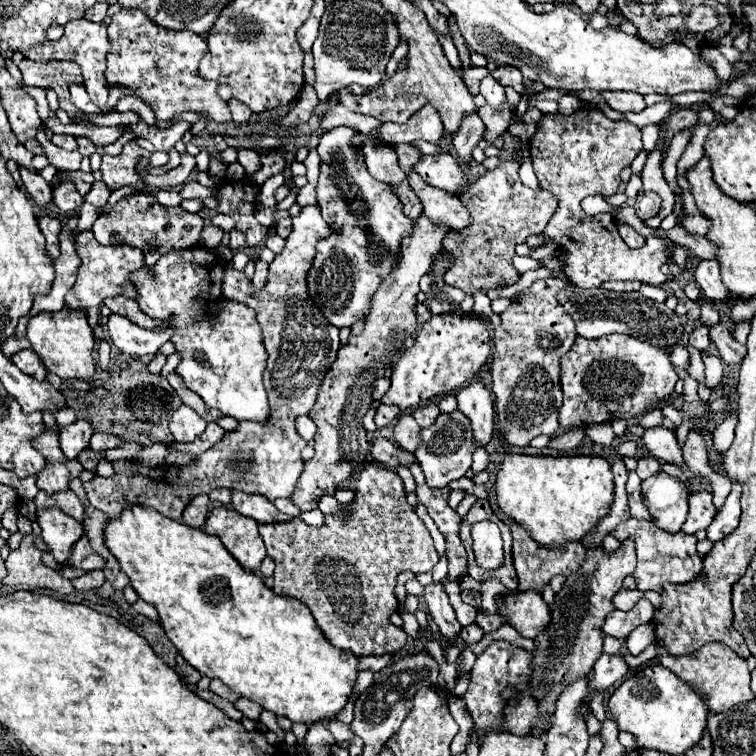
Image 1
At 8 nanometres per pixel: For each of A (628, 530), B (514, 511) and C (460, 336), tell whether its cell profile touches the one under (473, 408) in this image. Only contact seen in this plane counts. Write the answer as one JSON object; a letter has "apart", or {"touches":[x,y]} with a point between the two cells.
{"A":"apart","B":"apart","C":{"touches":[463,385]}}

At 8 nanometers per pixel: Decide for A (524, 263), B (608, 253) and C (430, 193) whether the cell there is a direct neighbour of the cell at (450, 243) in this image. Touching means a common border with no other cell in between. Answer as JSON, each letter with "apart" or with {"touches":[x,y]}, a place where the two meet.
{"A":{"touches":[514,265]},"B":{"touches":[551,215]},"C":{"touches":[468,215]}}

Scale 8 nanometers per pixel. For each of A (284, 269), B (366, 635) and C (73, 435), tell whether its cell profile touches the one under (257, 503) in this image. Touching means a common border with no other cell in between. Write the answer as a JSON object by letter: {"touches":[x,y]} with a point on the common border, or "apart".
{"A":{"touches":[252,493]},"B":{"touches":[274,522]},"C":"apart"}

